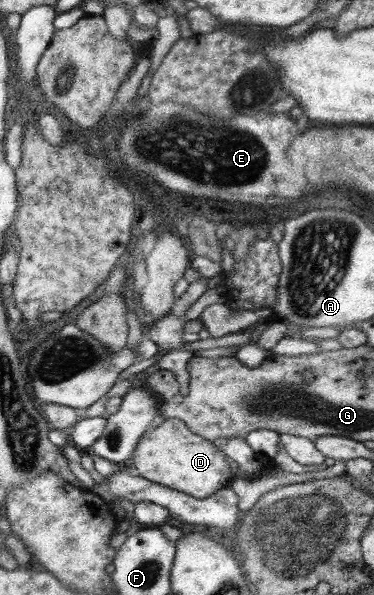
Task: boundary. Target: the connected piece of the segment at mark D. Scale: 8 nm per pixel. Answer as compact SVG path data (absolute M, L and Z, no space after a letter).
M167 418L149 437L141 439L133 454L133 466L139 476L197 499L205 499L229 486L235 476L233 463L213 442L201 438L178 418Z

